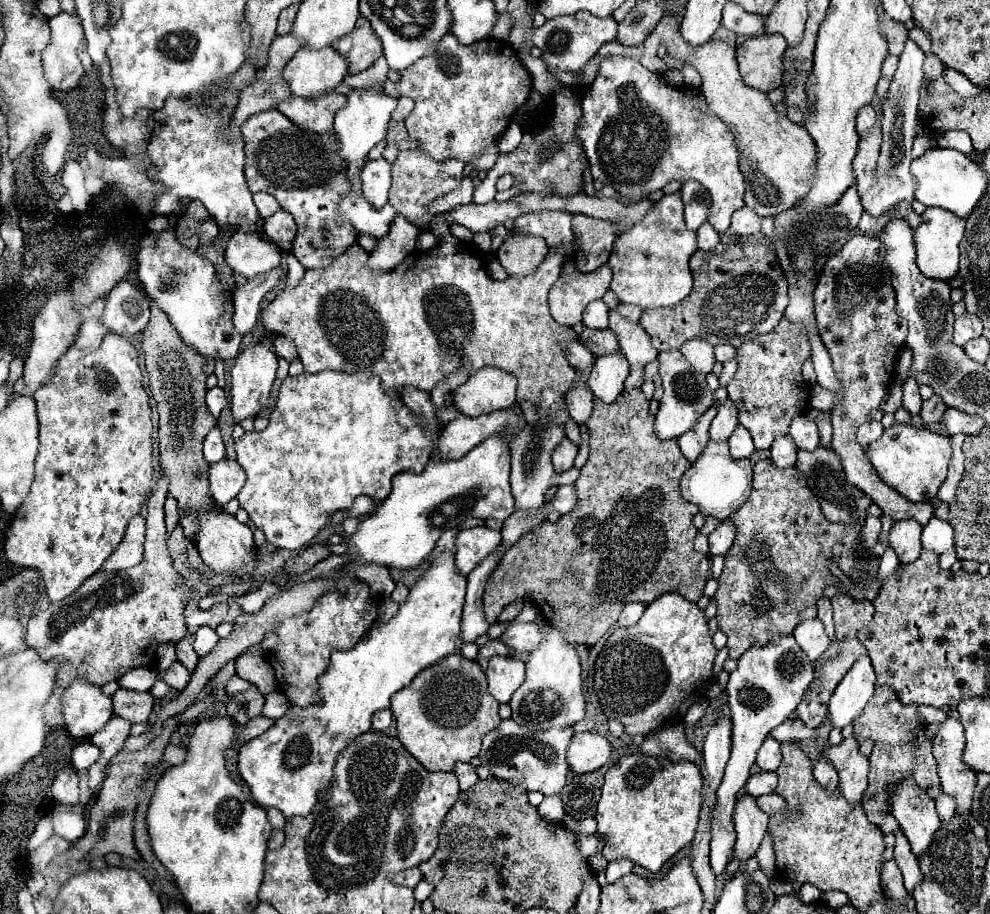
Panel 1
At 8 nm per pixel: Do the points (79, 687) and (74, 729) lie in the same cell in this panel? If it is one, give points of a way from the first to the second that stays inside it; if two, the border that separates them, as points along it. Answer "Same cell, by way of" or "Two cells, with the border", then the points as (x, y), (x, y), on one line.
Same cell, by way of (89, 717)

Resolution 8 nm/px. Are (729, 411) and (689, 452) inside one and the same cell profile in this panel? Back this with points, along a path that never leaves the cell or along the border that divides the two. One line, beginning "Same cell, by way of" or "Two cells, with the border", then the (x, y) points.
Two cells, with the border (710, 441), (709, 428), (711, 422), (713, 421), (713, 418), (717, 415), (717, 404)

